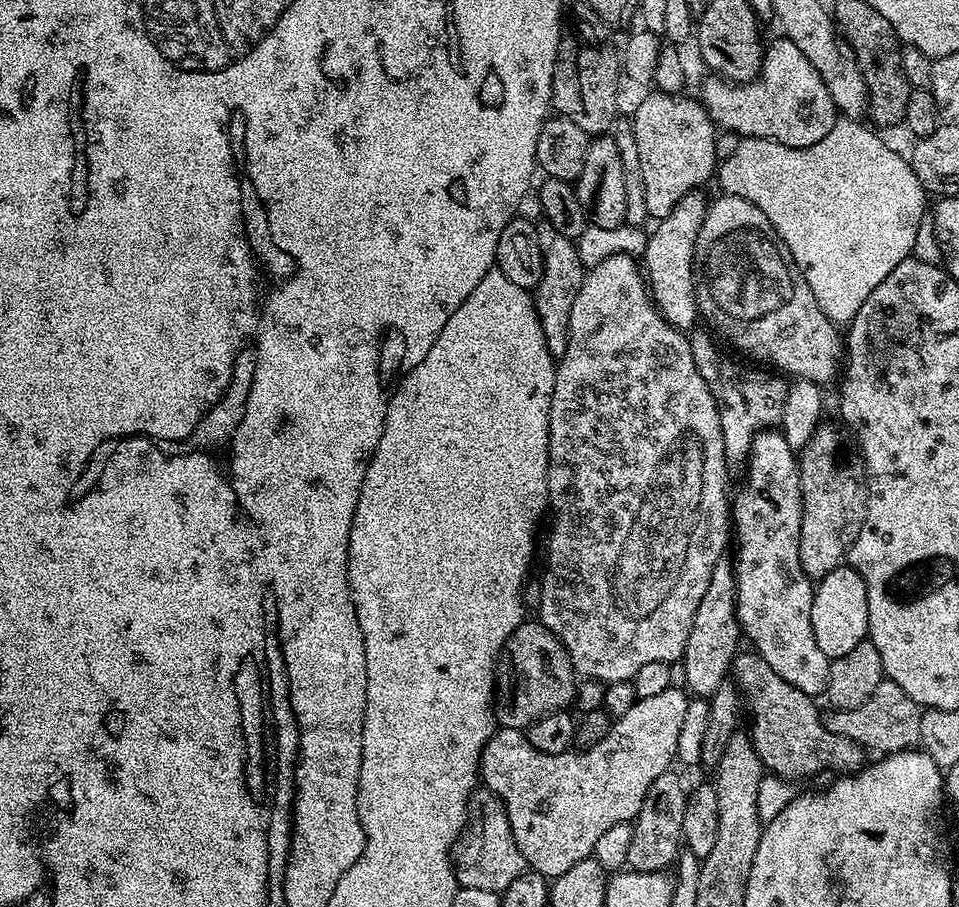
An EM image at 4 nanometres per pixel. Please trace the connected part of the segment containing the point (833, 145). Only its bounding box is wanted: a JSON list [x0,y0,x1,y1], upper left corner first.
[718,118,929,326]

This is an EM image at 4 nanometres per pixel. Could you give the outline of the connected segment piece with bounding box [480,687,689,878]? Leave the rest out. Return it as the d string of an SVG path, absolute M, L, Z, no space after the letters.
M674 687L662 690L662 694L654 694L654 698L637 700L627 714L613 720L612 729L598 746L562 754L542 754L542 750L534 750L527 735L518 728L497 727L493 731L482 750L480 780L483 787L485 784L488 787L485 789L504 804L514 842L518 842L518 850L522 850L522 858L531 871L549 878L566 874L570 866L595 853L598 838L602 838L610 826L635 821L654 778L673 767L678 733L682 730L682 718L686 718L688 701L689 697Z

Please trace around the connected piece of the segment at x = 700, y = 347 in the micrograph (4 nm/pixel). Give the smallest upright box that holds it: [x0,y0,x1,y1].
[688,330,789,465]

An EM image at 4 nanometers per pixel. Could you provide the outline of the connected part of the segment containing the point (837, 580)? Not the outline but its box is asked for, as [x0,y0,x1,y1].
[810,566,868,661]

